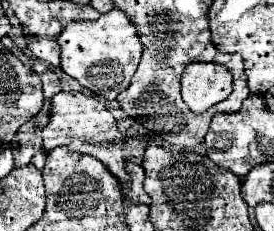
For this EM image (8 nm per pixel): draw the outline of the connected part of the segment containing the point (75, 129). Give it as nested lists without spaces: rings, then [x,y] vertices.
[[[59,92],[57,96],[53,96],[53,116],[43,130],[43,148],[53,150],[55,146],[67,146],[73,152],[95,156],[125,186],[123,138],[121,138],[121,132],[117,128],[115,118],[97,98],[85,96],[85,94],[79,94],[79,92],[77,94]]]

